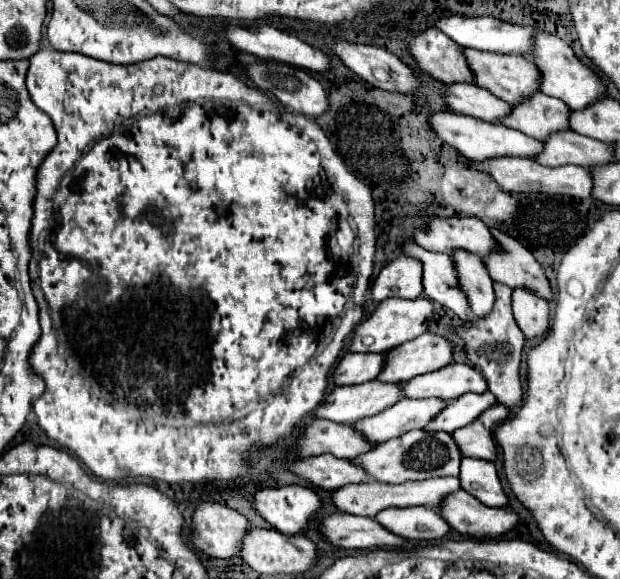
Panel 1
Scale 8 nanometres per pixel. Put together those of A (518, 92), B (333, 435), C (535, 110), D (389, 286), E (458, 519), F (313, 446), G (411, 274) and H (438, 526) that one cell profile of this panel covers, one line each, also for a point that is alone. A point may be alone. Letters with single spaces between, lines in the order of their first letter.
A
B F
C
D G
E
H

